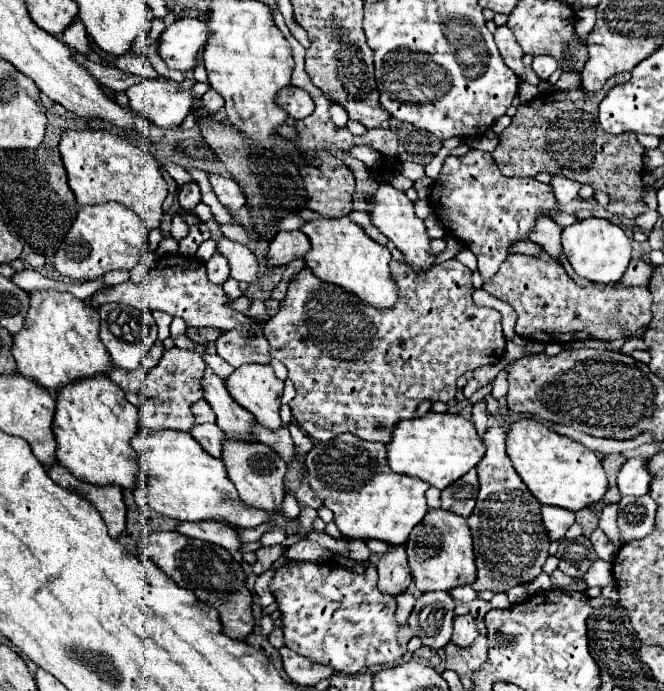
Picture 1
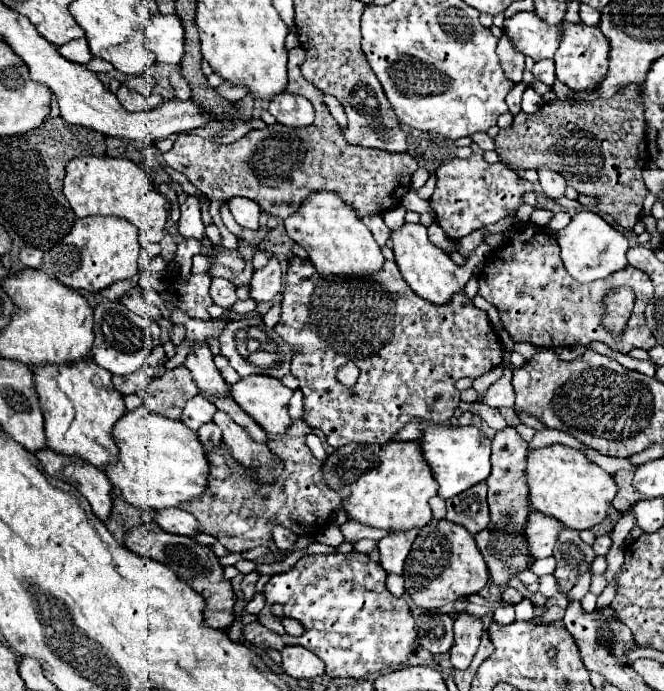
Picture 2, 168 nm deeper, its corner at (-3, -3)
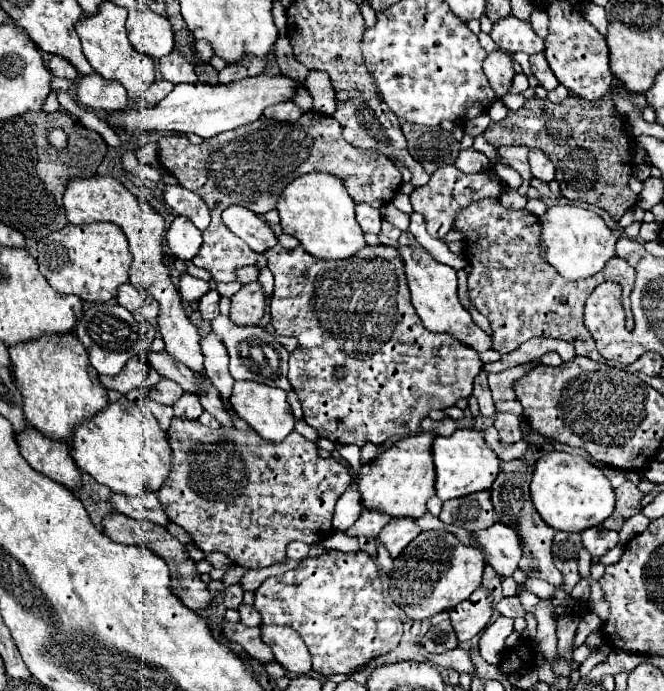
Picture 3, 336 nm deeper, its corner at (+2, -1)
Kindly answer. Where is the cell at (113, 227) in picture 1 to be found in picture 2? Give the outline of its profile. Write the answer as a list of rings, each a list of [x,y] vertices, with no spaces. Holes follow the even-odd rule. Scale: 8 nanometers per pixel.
[[[84,217],[78,219],[72,231],[50,251],[50,263],[56,279],[72,289],[100,291],[118,279],[130,279],[138,273],[140,241],[138,231],[128,219],[116,217]]]

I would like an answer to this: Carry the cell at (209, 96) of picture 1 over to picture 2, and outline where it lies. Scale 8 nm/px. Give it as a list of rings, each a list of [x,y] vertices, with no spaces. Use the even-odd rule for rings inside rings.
[[[222,83],[218,89],[218,95],[222,97],[222,99],[226,99],[228,103],[236,103],[236,101],[240,101],[242,97],[246,97],[246,89],[244,87],[234,87],[234,85],[228,85],[228,83]]]

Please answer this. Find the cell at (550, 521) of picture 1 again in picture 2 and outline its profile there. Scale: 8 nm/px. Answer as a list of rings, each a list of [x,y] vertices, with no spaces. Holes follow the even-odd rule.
[[[530,511],[528,525],[526,525],[530,553],[536,559],[550,557],[562,529],[566,527],[558,519],[552,519],[550,515],[540,515],[540,511]]]

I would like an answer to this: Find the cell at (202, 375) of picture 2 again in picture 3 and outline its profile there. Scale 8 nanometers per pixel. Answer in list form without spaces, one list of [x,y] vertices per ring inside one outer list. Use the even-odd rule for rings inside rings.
[[[91,177],[91,179],[71,179],[67,183],[67,191],[63,197],[63,207],[67,221],[73,225],[79,223],[113,223],[117,225],[127,241],[129,241],[129,250],[133,253],[133,265],[129,271],[129,283],[139,289],[149,293],[157,303],[159,303],[159,315],[157,315],[157,327],[161,331],[161,337],[165,341],[165,351],[187,365],[189,369],[197,373],[205,373],[203,367],[203,353],[199,345],[199,333],[197,327],[189,321],[177,287],[173,285],[169,277],[169,269],[163,263],[163,231],[165,231],[165,221],[159,213],[143,205],[129,189],[125,189],[117,179],[113,177]]]

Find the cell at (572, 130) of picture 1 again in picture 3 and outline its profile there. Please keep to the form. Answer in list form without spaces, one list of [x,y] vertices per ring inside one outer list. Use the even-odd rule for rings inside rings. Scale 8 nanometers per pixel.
[[[531,97],[521,109],[509,111],[503,121],[491,121],[483,135],[493,147],[525,145],[529,149],[541,149],[555,165],[555,181],[559,183],[561,195],[569,201],[583,201],[593,207],[605,209],[615,221],[619,221],[627,209],[637,205],[637,195],[633,195],[633,191],[629,189],[629,175],[633,167],[631,137],[627,137],[627,131],[615,115],[613,101],[609,97],[603,97],[595,103],[581,97],[567,97],[563,103],[557,105],[549,99],[541,101],[537,97]]]

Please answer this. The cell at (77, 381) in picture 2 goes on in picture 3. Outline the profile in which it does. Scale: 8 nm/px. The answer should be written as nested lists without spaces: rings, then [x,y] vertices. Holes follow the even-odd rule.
[[[75,333],[43,335],[35,341],[9,347],[13,379],[23,395],[25,421],[43,435],[57,441],[71,441],[73,427],[107,407],[107,389],[99,381],[99,373],[91,367],[87,351]]]

